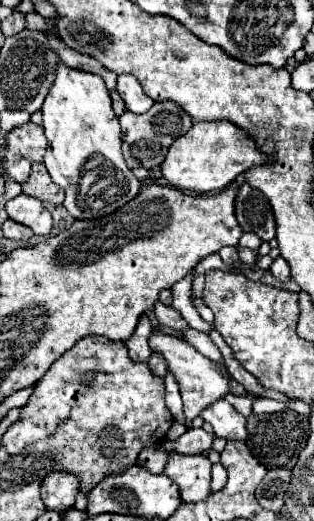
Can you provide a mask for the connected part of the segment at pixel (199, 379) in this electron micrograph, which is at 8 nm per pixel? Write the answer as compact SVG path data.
M156 331L150 337L150 347L152 347L152 351L158 351L166 357L168 369L174 373L174 377L180 385L180 395L182 395L182 401L184 401L184 415L186 415L188 421L192 421L196 415L200 415L202 409L210 407L212 403L216 403L218 399L224 399L230 393L228 381L232 377L228 375L228 371L222 365L218 365L218 363L210 361L208 357L204 357L198 349L194 349L184 339Z

